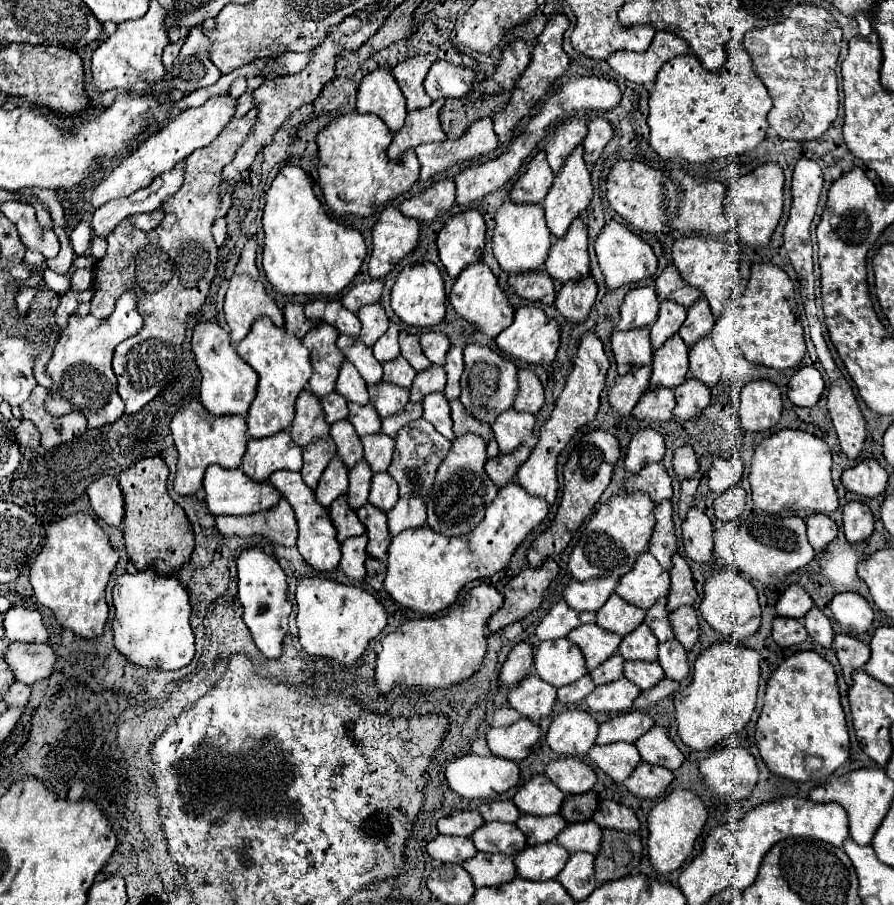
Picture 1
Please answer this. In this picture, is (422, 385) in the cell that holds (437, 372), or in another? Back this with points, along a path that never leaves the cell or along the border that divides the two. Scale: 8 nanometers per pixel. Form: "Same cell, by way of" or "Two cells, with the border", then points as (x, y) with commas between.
Same cell, by way of (429, 386)

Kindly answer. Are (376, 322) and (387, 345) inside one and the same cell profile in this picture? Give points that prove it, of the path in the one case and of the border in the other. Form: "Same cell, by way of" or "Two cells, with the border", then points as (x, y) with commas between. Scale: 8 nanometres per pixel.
Two cells, with the border (372, 347), (377, 342), (377, 339), (379, 339), (381, 335), (385, 334), (385, 331), (387, 331), (387, 329), (389, 328), (390, 323)

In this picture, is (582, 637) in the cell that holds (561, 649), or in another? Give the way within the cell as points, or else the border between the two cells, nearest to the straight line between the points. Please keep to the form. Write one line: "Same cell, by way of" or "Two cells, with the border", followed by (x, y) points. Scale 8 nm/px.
Two cells, with the border (567, 638), (581, 649), (588, 674)

